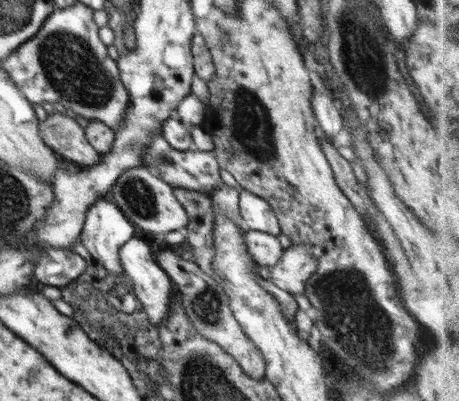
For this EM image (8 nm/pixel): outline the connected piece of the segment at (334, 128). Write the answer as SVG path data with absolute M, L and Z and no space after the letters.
M313 88L311 105L317 118L318 129L322 130L333 144L336 135L345 128L341 112L335 103L333 92L325 88Z

